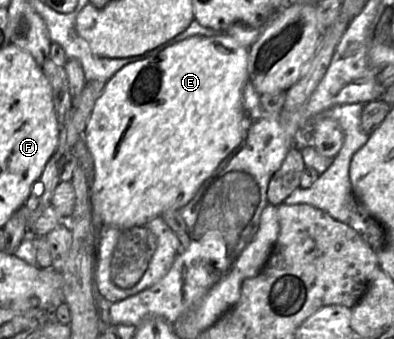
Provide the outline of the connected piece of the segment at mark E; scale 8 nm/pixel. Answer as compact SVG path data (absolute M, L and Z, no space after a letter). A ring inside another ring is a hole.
M226 32L213 36L195 35L166 47L156 55L124 66L107 81L102 94L95 102L83 133L83 139L94 161L94 175L90 184L89 198L97 229L113 226L126 230L135 226L144 226L167 210L180 209L195 196L204 181L244 138L247 118L243 108L242 94L248 82L248 55L249 48L242 46Z

